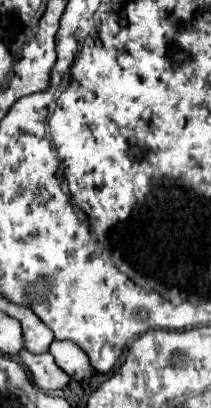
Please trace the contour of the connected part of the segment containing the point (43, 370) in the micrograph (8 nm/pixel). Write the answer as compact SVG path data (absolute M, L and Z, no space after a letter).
M20 350L20 360L22 364L28 368L28 372L32 374L34 384L40 390L60 390L64 388L70 378L58 368L58 364L54 362L54 356L50 356L50 352L44 354L30 354L28 350Z

